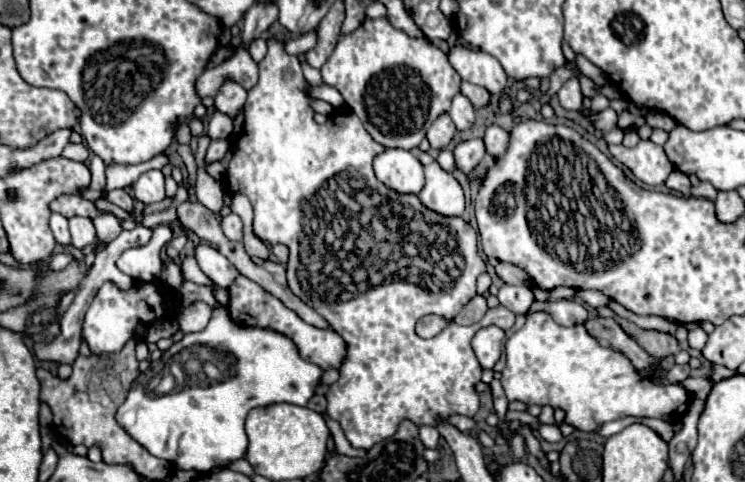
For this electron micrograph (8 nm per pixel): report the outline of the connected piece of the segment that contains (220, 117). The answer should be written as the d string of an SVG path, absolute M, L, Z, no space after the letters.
M215 110L213 116L209 118L209 124L207 124L207 134L209 134L209 138L213 138L213 140L215 140L215 138L227 138L227 136L231 134L231 130L233 130L233 120L231 120L231 116Z

